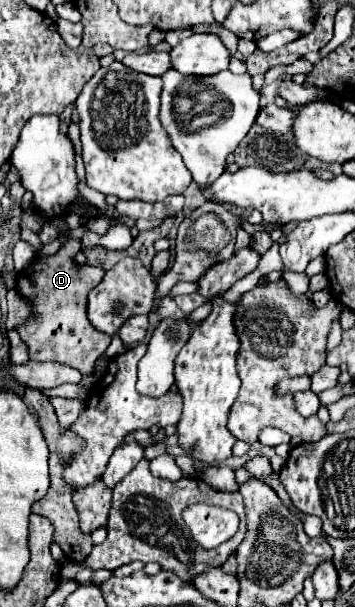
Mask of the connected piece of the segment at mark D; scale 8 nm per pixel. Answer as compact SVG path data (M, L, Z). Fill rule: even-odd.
M68 239L56 255L36 257L24 271L18 273L16 289L30 303L30 317L16 327L22 341L28 345L28 355L32 361L56 361L70 365L82 375L92 373L94 361L106 351L112 337L94 329L86 317L88 293L96 287L102 277L102 267L78 265L74 255L80 251L78 239Z

